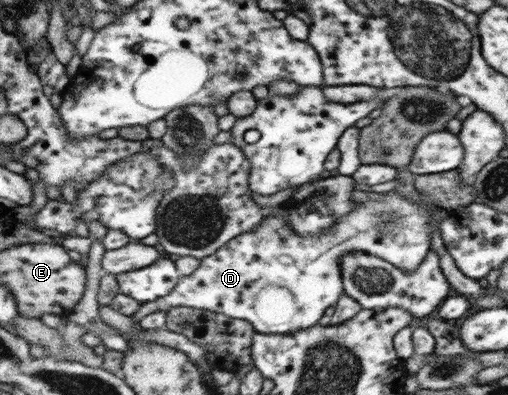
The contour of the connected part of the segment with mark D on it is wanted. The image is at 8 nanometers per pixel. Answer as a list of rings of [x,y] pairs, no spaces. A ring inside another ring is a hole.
[[[395,190],[383,193],[383,199],[381,199],[380,193],[379,200],[368,199],[366,202],[358,202],[356,203],[356,207],[354,207],[354,211],[352,211],[352,213],[348,213],[346,217],[342,217],[342,219],[337,221],[337,223],[333,226],[333,233],[321,234],[318,238],[299,237],[295,232],[292,232],[287,227],[288,217],[286,217],[284,213],[280,213],[280,211],[274,211],[270,217],[263,219],[258,229],[244,233],[239,237],[234,237],[234,239],[228,241],[227,245],[220,247],[220,249],[215,251],[212,255],[203,257],[200,260],[200,265],[198,265],[198,268],[196,268],[196,270],[194,270],[191,274],[183,276],[176,284],[176,287],[172,289],[172,291],[168,293],[166,297],[141,304],[136,313],[132,313],[130,316],[132,316],[132,320],[134,320],[134,322],[139,322],[144,316],[146,316],[146,314],[150,314],[156,310],[164,310],[167,312],[173,307],[186,306],[194,309],[205,309],[227,315],[228,317],[232,317],[234,319],[248,321],[248,323],[252,324],[252,327],[254,327],[254,331],[257,331],[258,333],[288,335],[288,333],[292,334],[296,333],[296,331],[302,331],[302,329],[308,329],[308,327],[314,327],[316,323],[320,322],[320,319],[323,319],[322,317],[325,317],[324,313],[326,313],[326,309],[328,309],[328,307],[332,307],[332,305],[335,306],[338,299],[340,299],[340,295],[343,293],[343,279],[342,273],[340,273],[340,270],[342,270],[340,269],[340,260],[342,260],[342,256],[344,256],[346,252],[350,252],[350,250],[362,250],[362,252],[372,254],[373,256],[379,257],[384,261],[388,261],[388,263],[394,265],[394,267],[398,267],[400,271],[408,271],[408,273],[415,271],[416,267],[418,267],[418,265],[424,261],[424,257],[426,257],[431,247],[430,231],[427,221],[428,218],[432,216],[432,218],[436,218],[436,220],[438,220],[440,223],[442,219],[440,210],[442,207],[434,205],[434,203],[432,203],[432,201],[430,201],[426,195],[422,195],[422,193],[418,194],[420,194],[420,201],[418,201],[418,203],[412,203],[412,201],[408,201],[406,197],[398,195]]]

